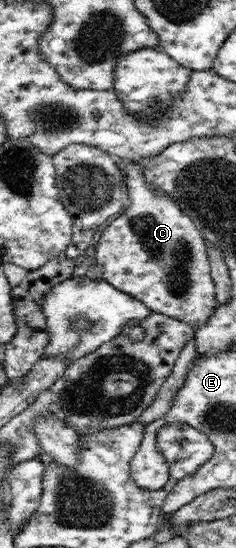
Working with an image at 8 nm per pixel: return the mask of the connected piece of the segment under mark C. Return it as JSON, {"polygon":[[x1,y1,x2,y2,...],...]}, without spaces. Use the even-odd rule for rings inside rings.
{"polygon":[[123,163,123,172,126,176,125,183,128,189,127,197,129,204,125,206,122,214,104,229,96,244,96,265,102,271,102,278,109,282,109,284,112,284,117,290,122,290,127,294,133,295,137,300,143,302,147,308,150,308,152,312,166,314,170,318,175,318,193,327,199,328,203,326,203,324,208,323,208,320,217,308,216,286,213,282,213,277,210,275,210,260,208,259,209,255,205,246,205,239,203,239,203,232,195,225,189,215,181,211,179,205,171,198,171,195,160,192,157,188,152,188,149,184,146,184,142,167,138,163]]}

